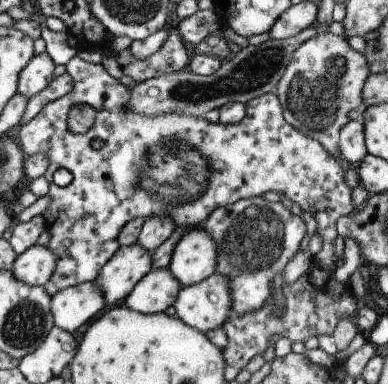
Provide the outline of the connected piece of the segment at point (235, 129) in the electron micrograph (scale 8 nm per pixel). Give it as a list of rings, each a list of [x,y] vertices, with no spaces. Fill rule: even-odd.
[[[76,55],[65,64],[65,72],[73,82],[68,94],[46,103],[28,122],[21,124],[17,134],[17,144],[25,157],[43,152],[49,160],[43,175],[51,202],[41,215],[49,234],[47,247],[56,257],[49,280],[54,282],[58,291],[94,281],[99,270],[119,247],[118,233],[130,219],[146,219],[152,214],[159,217],[166,215],[174,221],[174,227],[190,230],[201,226],[215,208],[232,204],[238,199],[260,197],[267,190],[284,194],[300,210],[311,214],[316,221],[315,232],[322,239],[321,249],[313,260],[322,268],[334,266],[337,259],[332,251],[337,235],[334,224],[341,216],[351,215],[356,210],[350,201],[351,190],[344,184],[340,161],[331,157],[318,141],[300,134],[284,120],[275,92],[249,100],[244,105],[245,113],[239,123],[210,124],[203,118],[190,115],[166,113],[148,116],[125,111],[126,87],[110,76],[102,65],[93,65]],[[72,104],[88,104],[96,112],[94,122],[83,134],[72,133],[66,127],[66,116]],[[94,138],[104,141],[98,151],[90,148]],[[58,168],[64,168],[72,175],[71,182],[64,187],[54,185],[50,179]]]

